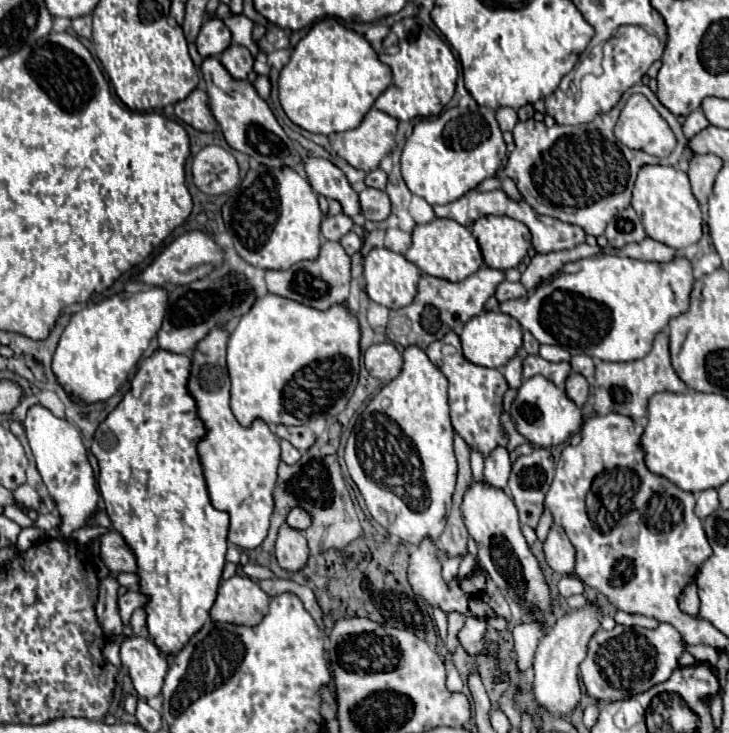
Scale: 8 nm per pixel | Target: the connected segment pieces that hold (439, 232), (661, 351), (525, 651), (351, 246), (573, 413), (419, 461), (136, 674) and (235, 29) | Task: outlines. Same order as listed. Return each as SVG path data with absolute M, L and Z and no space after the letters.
M436 218L428 224L418 224L412 232L412 246L406 250L406 258L424 274L446 278L450 282L460 282L482 266L482 254L472 232L448 218Z
M660 332L654 340L652 350L642 358L634 362L596 362L596 382L594 382L594 410L598 414L618 412L630 416L634 422L642 420L646 416L648 398L656 392L674 392L682 394L686 392L686 384L676 376L670 354L668 354L668 336Z
M532 622L532 624L518 624L512 634L514 634L516 652L518 652L518 666L524 672L530 668L534 660L534 652L536 652L538 640L542 638L542 630L538 622Z
M348 232L348 234L340 240L340 244L342 244L342 248L346 250L346 254L352 256L352 254L362 246L362 240L360 240L360 236L358 236L356 232Z
M532 376L518 388L518 394L516 394L516 400L510 412L516 420L518 432L526 436L528 442L542 446L542 448L550 448L550 446L558 446L566 442L582 426L580 408L566 396L566 392L562 392L558 386L554 386L544 376Z
M410 346L404 350L404 366L392 382L388 382L366 406L356 422L344 450L344 460L350 478L358 486L372 518L384 526L390 534L410 542L420 544L424 536L438 540L446 520L446 506L450 504L457 480L457 464L452 450L454 428L448 414L448 380L446 376L428 360L428 356Z
M130 636L120 646L122 664L128 666L132 684L140 698L148 700L160 694L168 670L166 656L144 636Z
M240 14L240 18L224 18L224 24L232 32L232 42L244 44L252 56L256 57L258 47L252 40L252 22L244 14Z

